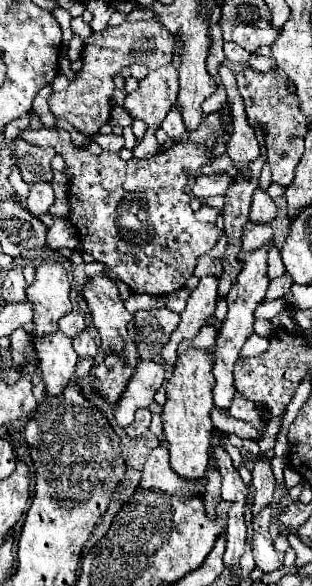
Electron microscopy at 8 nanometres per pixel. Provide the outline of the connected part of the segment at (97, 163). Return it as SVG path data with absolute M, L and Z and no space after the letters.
M209 114L203 118L201 128L189 136L187 144L173 144L169 152L155 154L151 158L131 158L121 160L119 154L113 152L101 152L99 156L91 154L89 150L79 150L73 146L71 136L67 130L61 128L43 128L43 130L23 130L17 138L35 146L51 146L61 154L67 162L67 178L69 178L69 204L71 204L71 216L69 220L81 230L81 246L83 252L89 252L95 256L97 262L109 266L115 270L119 280L123 280L135 294L151 294L151 296L167 296L171 292L177 292L185 288L185 282L189 276L193 276L195 262L201 254L207 254L215 248L217 240L223 236L223 230L219 230L211 222L199 222L193 216L193 210L189 206L189 196L183 192L183 186L189 182L191 176L199 172L203 164L209 162L205 156L205 144L209 136L215 136L215 156L219 158L225 154L225 140L227 134L223 132L223 122L219 114Z

